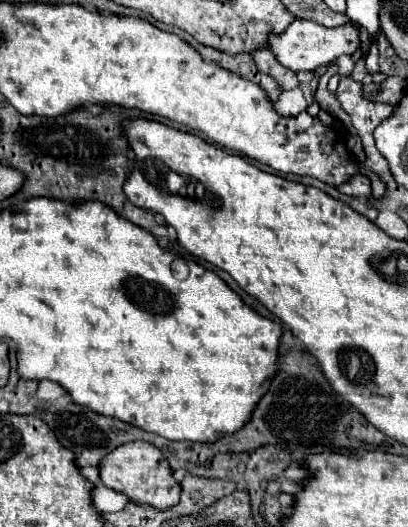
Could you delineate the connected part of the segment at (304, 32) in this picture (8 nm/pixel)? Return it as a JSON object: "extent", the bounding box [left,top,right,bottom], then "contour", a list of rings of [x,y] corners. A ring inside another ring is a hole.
{"extent":[267,21,359,71],"contour":[[[293,21],[283,33],[267,37],[267,49],[277,57],[277,61],[291,71],[313,71],[319,65],[337,61],[341,55],[353,55],[359,47],[359,33],[351,25],[341,25],[327,29],[313,21]]]}

